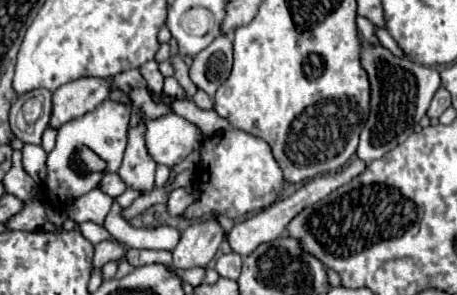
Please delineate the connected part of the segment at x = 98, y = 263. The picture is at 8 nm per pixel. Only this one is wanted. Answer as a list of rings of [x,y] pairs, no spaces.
[[[101,241],[95,245],[95,257],[93,257],[93,269],[101,269],[107,261],[113,259],[123,259],[125,247],[117,241]]]

